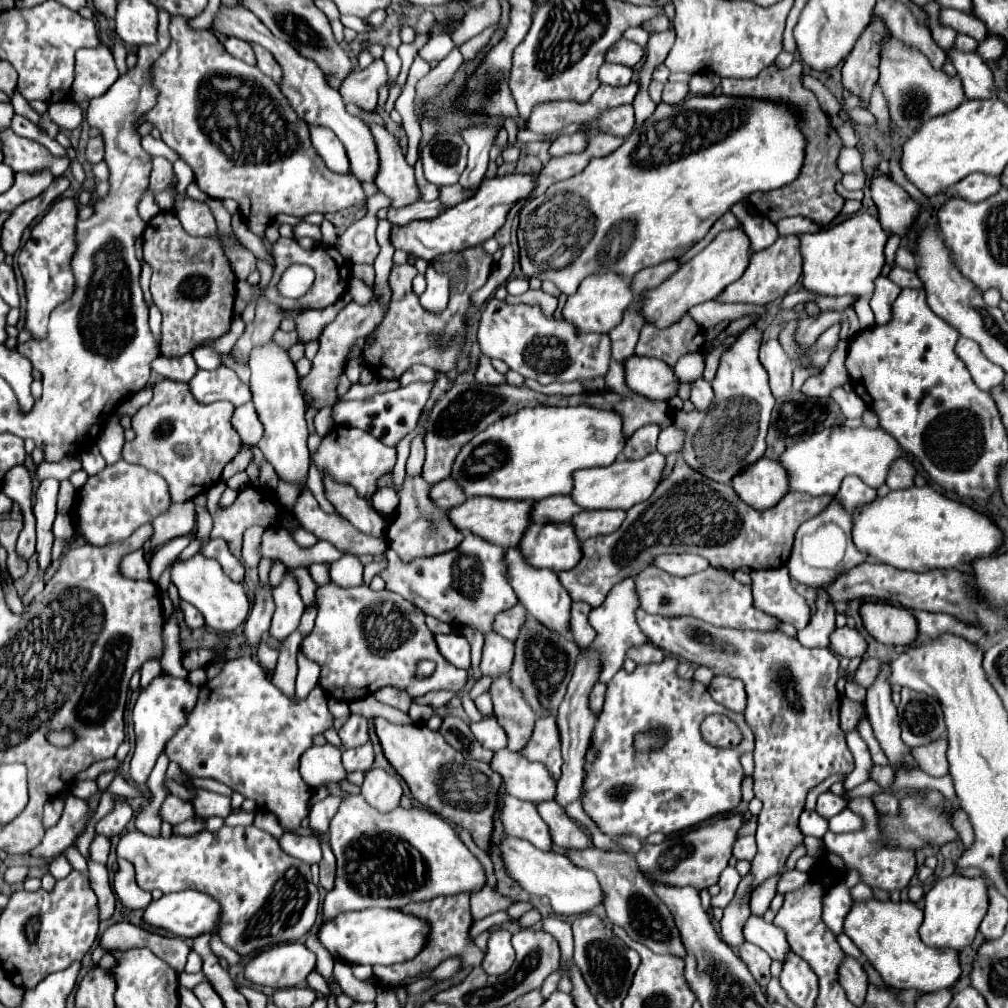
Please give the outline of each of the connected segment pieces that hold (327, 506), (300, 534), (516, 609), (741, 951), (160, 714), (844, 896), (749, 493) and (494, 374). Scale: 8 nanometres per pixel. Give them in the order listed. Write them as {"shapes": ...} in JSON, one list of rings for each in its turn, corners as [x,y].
{"shapes":[[[[311,459],[306,487],[310,489],[324,512],[336,513],[333,505],[325,497],[321,475]]],[[[294,529],[294,531],[292,531],[292,537],[294,537],[294,541],[296,541],[300,547],[304,548],[310,548],[318,543],[318,537],[312,535],[312,533],[308,533],[306,529]]],[[[516,603],[516,605],[510,607],[508,611],[498,613],[492,627],[494,627],[494,631],[496,631],[498,635],[502,635],[502,637],[514,641],[516,635],[518,635],[518,631],[520,631],[520,627],[522,627],[522,623],[524,623],[524,615],[526,615],[524,607],[522,607],[520,603]]],[[[744,941],[744,943],[738,947],[738,955],[740,955],[740,959],[748,965],[749,971],[758,984],[766,987],[771,980],[770,963],[772,963],[772,959],[768,957],[768,953],[762,951],[760,947]]],[[[160,675],[146,689],[140,689],[140,697],[134,707],[136,749],[134,749],[134,755],[130,761],[130,781],[134,785],[138,785],[138,787],[146,785],[148,775],[150,775],[152,767],[156,765],[156,759],[164,751],[168,739],[172,739],[172,735],[176,735],[176,731],[186,725],[188,713],[196,707],[198,691],[200,691],[200,687],[196,687],[188,681],[182,681],[182,679],[168,677],[168,675]]],[[[849,871],[846,883],[840,883],[836,887],[832,887],[826,895],[824,895],[824,911],[822,911],[822,921],[826,923],[826,927],[834,933],[840,935],[842,933],[842,925],[844,925],[844,917],[852,907],[852,897],[850,897],[850,887],[854,887],[860,882],[860,875],[857,871]]],[[[762,457],[752,467],[736,475],[732,487],[750,507],[770,509],[790,491],[790,475],[780,461]]],[[[486,355],[480,357],[480,363],[478,363],[478,367],[476,367],[476,379],[478,379],[480,383],[490,383],[490,385],[506,383],[506,381],[504,381],[504,375],[500,375],[500,373],[492,367],[490,357],[486,357]]]]}

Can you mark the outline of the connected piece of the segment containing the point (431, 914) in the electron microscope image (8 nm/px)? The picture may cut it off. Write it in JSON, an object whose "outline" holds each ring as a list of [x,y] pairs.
{"outline":[[[452,895],[452,897],[436,897],[430,901],[422,901],[422,903],[412,903],[408,907],[404,907],[406,913],[412,913],[416,917],[422,917],[426,923],[430,923],[432,931],[430,931],[430,939],[428,945],[420,951],[420,955],[416,955],[416,959],[406,961],[406,963],[398,963],[398,965],[390,965],[390,967],[372,967],[374,975],[378,979],[382,979],[386,985],[388,983],[396,983],[402,981],[406,977],[418,975],[422,971],[434,969],[440,961],[454,957],[454,955],[462,955],[462,967],[476,967],[482,963],[482,951],[468,941],[468,929],[472,925],[472,917],[470,917],[470,905],[468,905],[468,895]]]}

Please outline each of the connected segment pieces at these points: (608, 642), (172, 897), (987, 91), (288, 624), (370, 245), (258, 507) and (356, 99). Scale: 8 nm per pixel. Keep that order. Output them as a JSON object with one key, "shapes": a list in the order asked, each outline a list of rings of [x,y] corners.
{"shapes":[[[[624,579],[624,583],[618,583],[606,597],[606,601],[592,609],[590,611],[590,625],[594,627],[596,631],[596,639],[588,645],[588,649],[584,649],[582,653],[588,653],[588,651],[596,651],[600,653],[602,657],[602,663],[600,665],[600,675],[598,675],[598,681],[602,683],[608,683],[614,673],[618,669],[622,669],[622,661],[626,657],[626,651],[628,647],[634,647],[634,645],[642,645],[646,643],[646,635],[640,631],[638,623],[636,623],[636,607],[638,607],[638,599],[636,599],[636,587],[634,587],[634,579]]],[[[180,891],[180,893],[170,893],[170,895],[162,895],[158,901],[152,901],[142,919],[152,925],[152,927],[162,927],[170,933],[174,933],[176,937],[192,937],[200,935],[200,933],[216,933],[216,923],[220,921],[220,909],[218,903],[200,893],[200,891]]],[[[950,47],[946,55],[948,55],[948,61],[954,65],[954,69],[958,71],[966,99],[994,97],[992,71],[986,67],[986,63],[978,53],[964,53],[964,51],[958,51],[956,47]]],[[[286,573],[282,585],[276,587],[272,595],[274,595],[276,611],[272,617],[270,637],[274,637],[276,641],[284,641],[288,635],[292,635],[298,629],[300,617],[304,613],[304,603],[298,593],[298,583],[290,573]]],[[[376,193],[368,197],[368,215],[356,223],[350,225],[342,233],[342,247],[340,237],[336,239],[336,249],[352,263],[368,263],[372,265],[378,255],[378,243],[376,243],[376,211],[382,207],[390,207],[390,199],[384,193]]],[[[244,487],[242,491],[238,491],[236,501],[228,509],[220,509],[218,507],[218,499],[208,499],[206,507],[208,507],[208,511],[214,517],[214,529],[212,529],[210,537],[222,537],[222,539],[226,539],[228,547],[230,547],[230,551],[232,551],[232,555],[236,559],[242,557],[242,535],[244,535],[244,531],[248,527],[260,525],[260,527],[268,529],[282,515],[282,505],[278,503],[278,499],[274,495],[270,495],[270,491],[266,495],[266,491],[262,487]]],[[[374,59],[372,65],[368,65],[362,71],[352,71],[342,83],[342,99],[344,103],[354,103],[364,111],[376,109],[378,89],[388,85],[388,69],[382,59]]]]}

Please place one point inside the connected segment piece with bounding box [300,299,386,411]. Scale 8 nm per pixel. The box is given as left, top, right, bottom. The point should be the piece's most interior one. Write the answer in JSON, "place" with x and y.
{"place":[354,321]}

